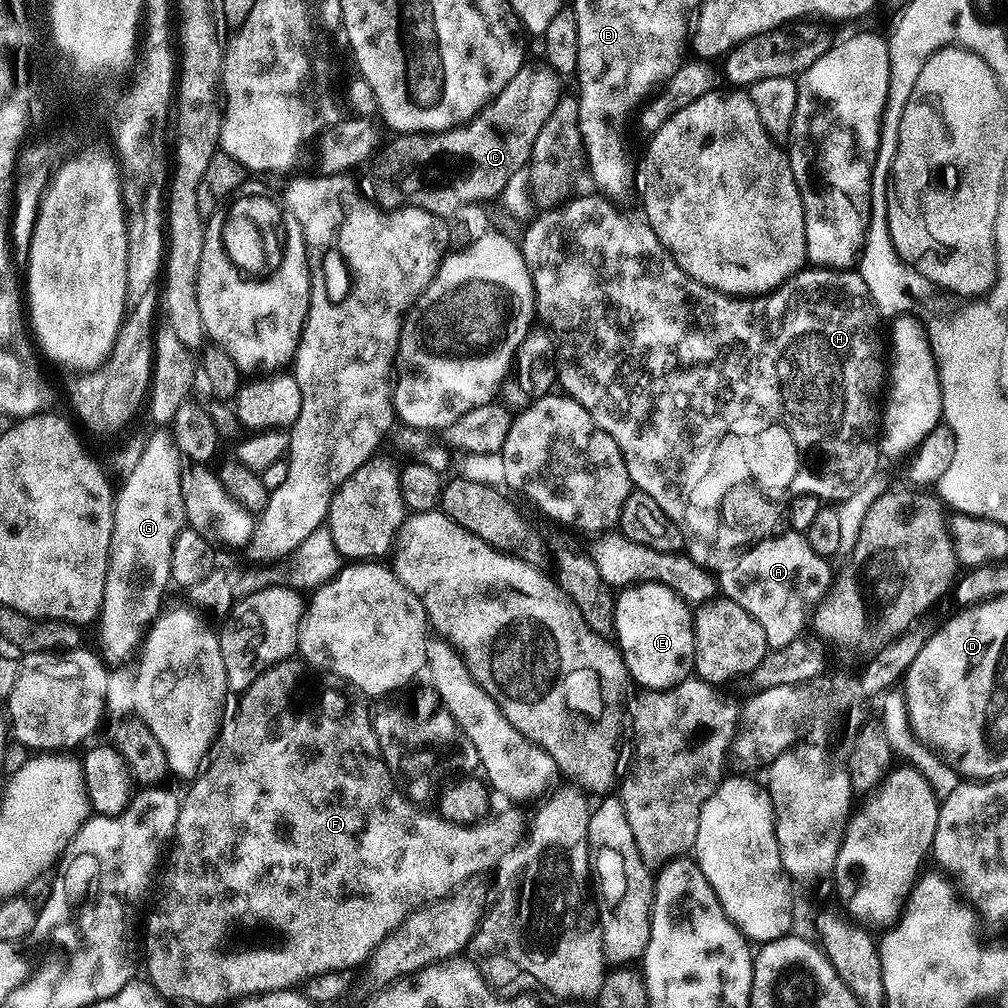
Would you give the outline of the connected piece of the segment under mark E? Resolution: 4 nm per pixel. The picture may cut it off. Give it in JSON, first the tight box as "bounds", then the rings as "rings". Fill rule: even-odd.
{"bounds":[615,584,693,690],"rings":[[[665,584],[631,585],[616,596],[615,643],[624,656],[628,675],[644,690],[672,688],[693,675],[693,609]]]}

